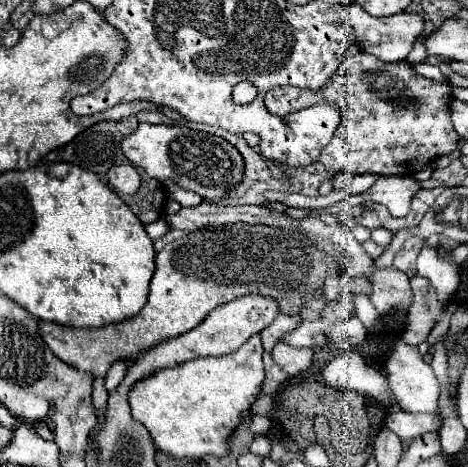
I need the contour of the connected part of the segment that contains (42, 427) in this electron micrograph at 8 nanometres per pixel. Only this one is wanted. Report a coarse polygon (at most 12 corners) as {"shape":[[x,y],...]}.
{"shape":[[19,419],[23,425],[29,425],[39,437],[51,441],[53,433],[49,429],[47,419],[37,423],[27,423]]}

